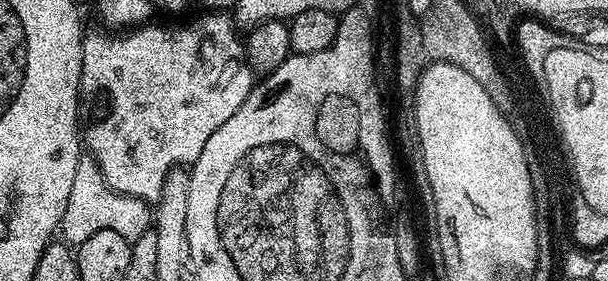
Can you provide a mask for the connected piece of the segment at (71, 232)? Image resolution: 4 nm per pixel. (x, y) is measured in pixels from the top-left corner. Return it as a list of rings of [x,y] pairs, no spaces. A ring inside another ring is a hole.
[[[87,154],[81,155],[78,171],[74,173],[74,183],[70,189],[70,202],[66,202],[66,214],[62,214],[62,222],[58,229],[63,243],[79,246],[86,242],[86,238],[90,238],[90,234],[98,234],[98,230],[114,230],[114,234],[122,234],[122,238],[131,242],[149,231],[153,224],[153,209],[145,201],[118,194],[104,181],[92,157]]]

